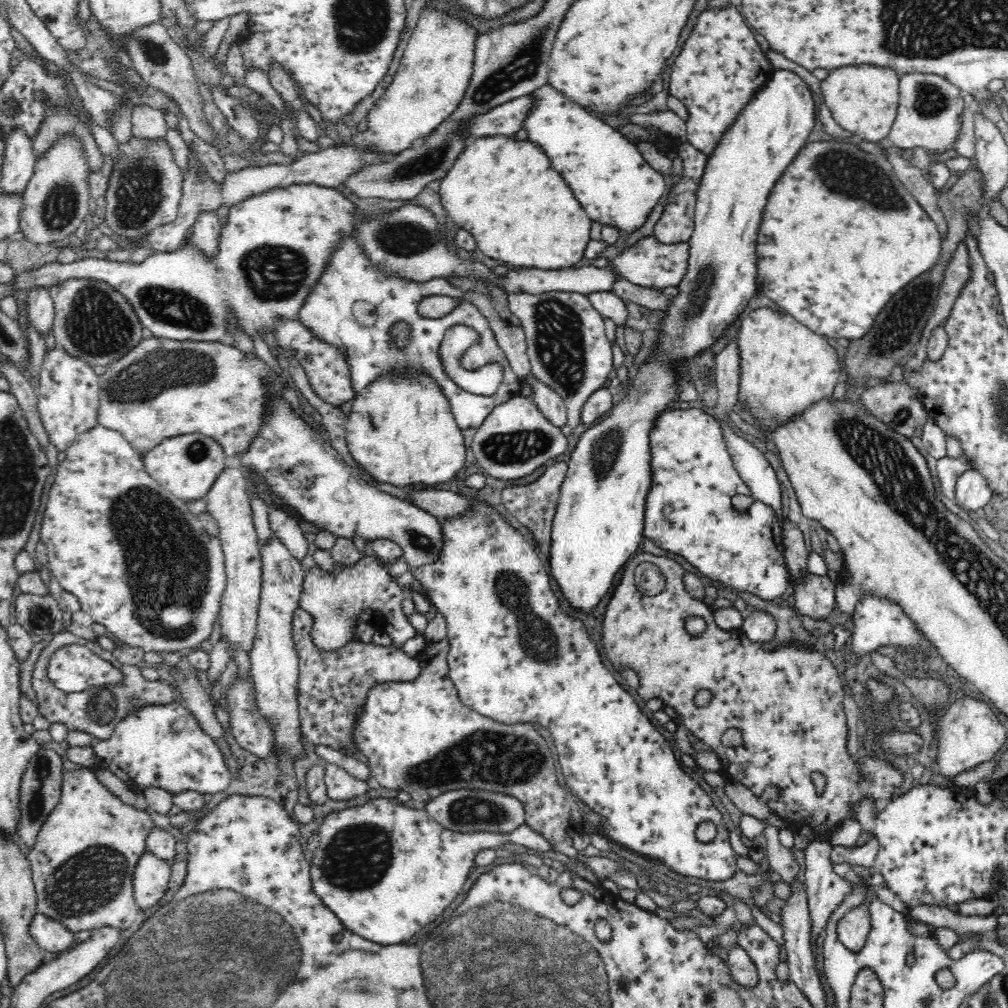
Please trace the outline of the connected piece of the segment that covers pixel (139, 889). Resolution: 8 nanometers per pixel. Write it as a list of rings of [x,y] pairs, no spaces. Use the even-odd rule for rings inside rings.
[[[144,852],[133,874],[133,897],[139,909],[146,910],[158,902],[168,887],[172,864],[168,860]]]

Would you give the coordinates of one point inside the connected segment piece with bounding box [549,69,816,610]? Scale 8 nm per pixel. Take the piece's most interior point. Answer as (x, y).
(599, 524)

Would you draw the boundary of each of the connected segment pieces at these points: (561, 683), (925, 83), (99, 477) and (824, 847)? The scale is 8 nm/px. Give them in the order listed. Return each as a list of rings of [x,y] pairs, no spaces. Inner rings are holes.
[[[473,500],[475,510],[466,518],[452,518],[442,520],[442,531],[445,532],[446,544],[442,548],[442,556],[438,563],[430,566],[413,568],[409,567],[437,611],[444,615],[447,626],[450,651],[448,654],[449,677],[455,684],[459,699],[472,711],[487,719],[495,720],[502,724],[540,724],[552,734],[553,744],[556,744],[558,756],[560,756],[560,770],[564,774],[565,786],[568,786],[578,801],[585,802],[591,810],[603,818],[603,828],[606,834],[623,845],[628,850],[638,853],[646,858],[660,859],[672,871],[708,881],[727,880],[736,872],[736,853],[729,841],[729,831],[724,825],[722,814],[713,806],[710,796],[704,788],[685,772],[685,768],[679,762],[675,750],[672,750],[670,742],[658,732],[658,728],[650,722],[650,718],[640,710],[638,702],[618,684],[618,680],[612,676],[608,666],[604,664],[600,650],[596,648],[594,640],[586,632],[582,620],[570,612],[568,606],[564,606],[562,598],[556,596],[552,578],[548,576],[546,568],[542,565],[542,559],[538,550],[531,546],[514,527],[502,516],[490,508],[487,504]],[[700,822],[713,822],[717,828],[716,837],[709,843],[702,843],[696,839],[696,828]]]
[[[914,74],[899,79],[899,105],[888,140],[900,149],[921,148],[938,155],[939,162],[945,162],[953,153],[954,144],[961,135],[962,120],[965,119],[966,103],[960,95],[961,89],[950,84],[946,79],[936,75]]]
[[[96,426],[89,432],[79,435],[65,453],[65,459],[57,465],[56,477],[48,492],[46,510],[40,526],[40,538],[47,548],[46,565],[51,574],[60,582],[64,591],[76,596],[81,609],[91,616],[93,622],[105,626],[107,634],[123,645],[142,648],[144,652],[158,653],[182,651],[200,645],[212,633],[227,585],[225,556],[219,537],[208,534],[200,517],[188,509],[187,502],[171,495],[146,472],[143,455],[134,449],[120,432],[109,430],[104,426]]]
[[[816,838],[804,849],[806,863],[806,885],[808,888],[808,905],[812,920],[814,920],[814,932],[812,932],[812,951],[816,952],[816,938],[826,928],[826,924],[832,915],[832,912],[838,908],[838,904],[850,892],[850,882],[841,878],[834,872],[834,864],[830,860],[834,845],[829,838]]]

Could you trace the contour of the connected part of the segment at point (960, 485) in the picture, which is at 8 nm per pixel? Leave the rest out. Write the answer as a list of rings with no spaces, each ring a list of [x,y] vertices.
[[[970,469],[958,476],[957,483],[954,485],[954,499],[952,500],[956,513],[980,510],[980,508],[986,507],[992,498],[985,479],[976,471]]]

